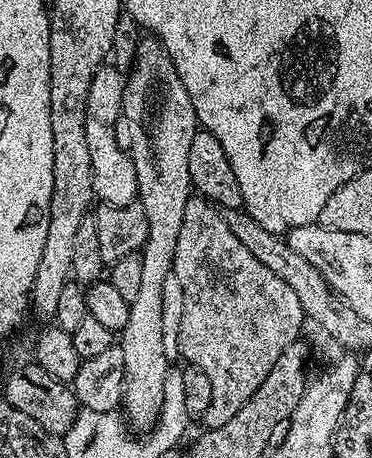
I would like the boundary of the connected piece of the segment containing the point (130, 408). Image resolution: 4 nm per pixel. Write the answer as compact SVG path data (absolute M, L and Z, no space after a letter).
M143 36L135 50L131 75L123 84L123 111L115 125L117 140L127 151L137 172L139 197L137 204L145 212L149 232L142 251L141 285L137 297L131 301L129 324L121 331L121 345L125 352L125 388L122 413L132 431L154 430L165 396L169 360L161 341L161 284L172 277L177 236L181 236L181 219L185 204L193 196L189 180L189 144L197 129L193 100L169 60L169 52L154 36Z

